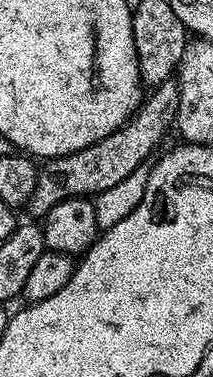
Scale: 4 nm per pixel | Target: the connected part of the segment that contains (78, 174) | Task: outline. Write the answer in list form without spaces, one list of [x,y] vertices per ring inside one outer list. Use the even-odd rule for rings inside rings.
[[[168,80],[151,93],[154,94],[151,97],[149,94],[138,106],[137,113],[126,124],[112,131],[112,135],[75,153],[51,157],[39,168],[38,182],[28,202],[28,210],[34,216],[31,218],[45,218],[46,213],[52,211],[56,203],[64,203],[64,199],[97,197],[99,193],[108,191],[108,187],[121,183],[126,176],[132,175],[132,171],[136,171],[136,167],[147,164],[155,156],[154,148],[165,139],[169,129],[171,132],[178,116],[178,82]]]

